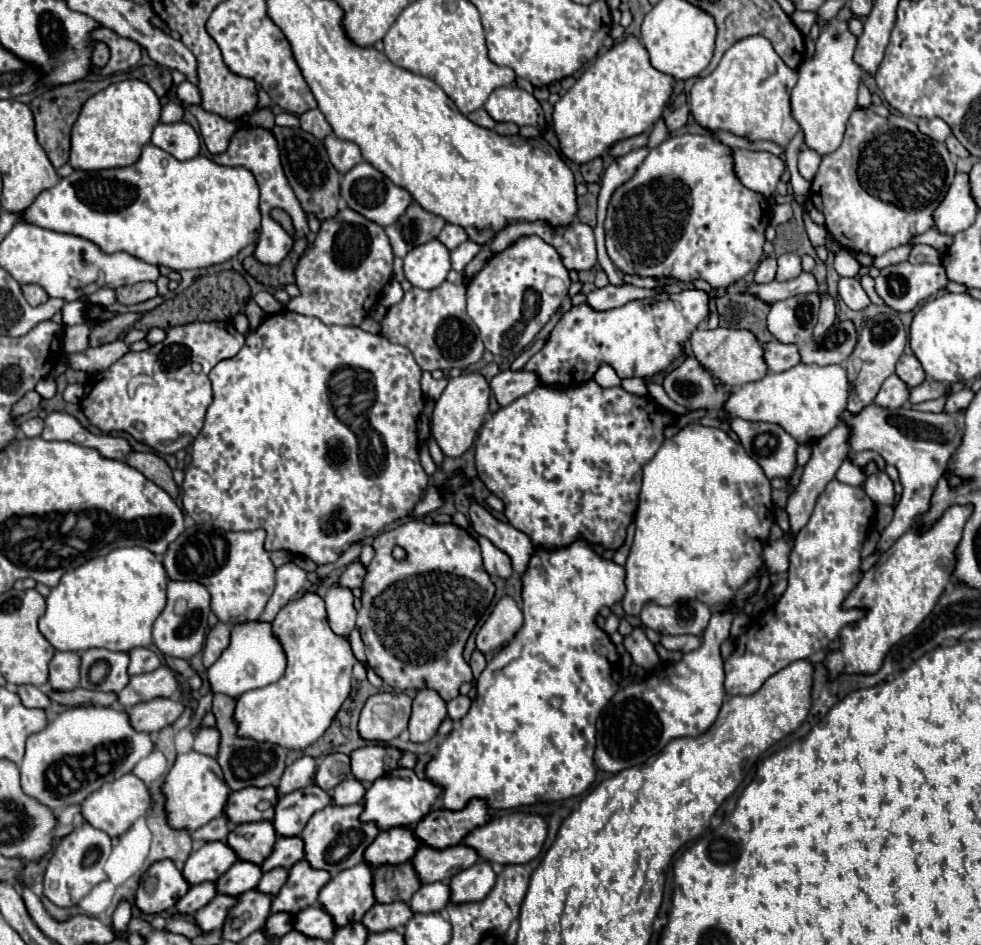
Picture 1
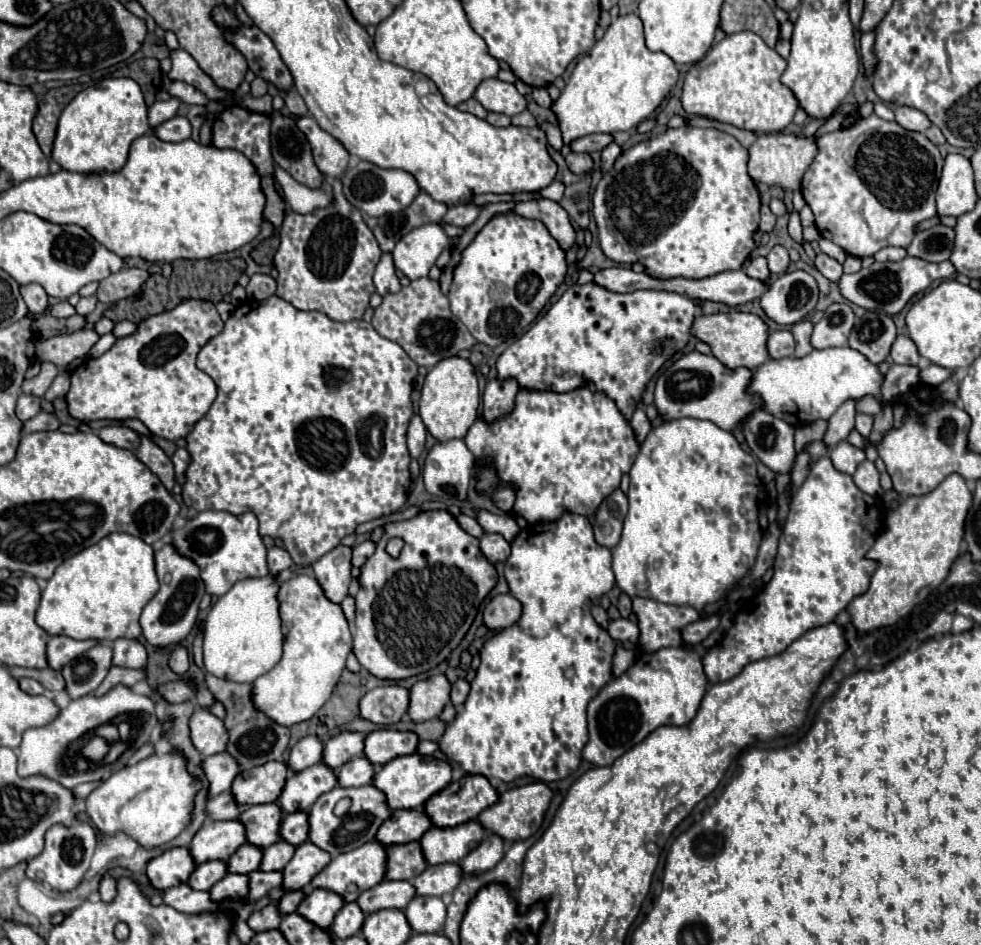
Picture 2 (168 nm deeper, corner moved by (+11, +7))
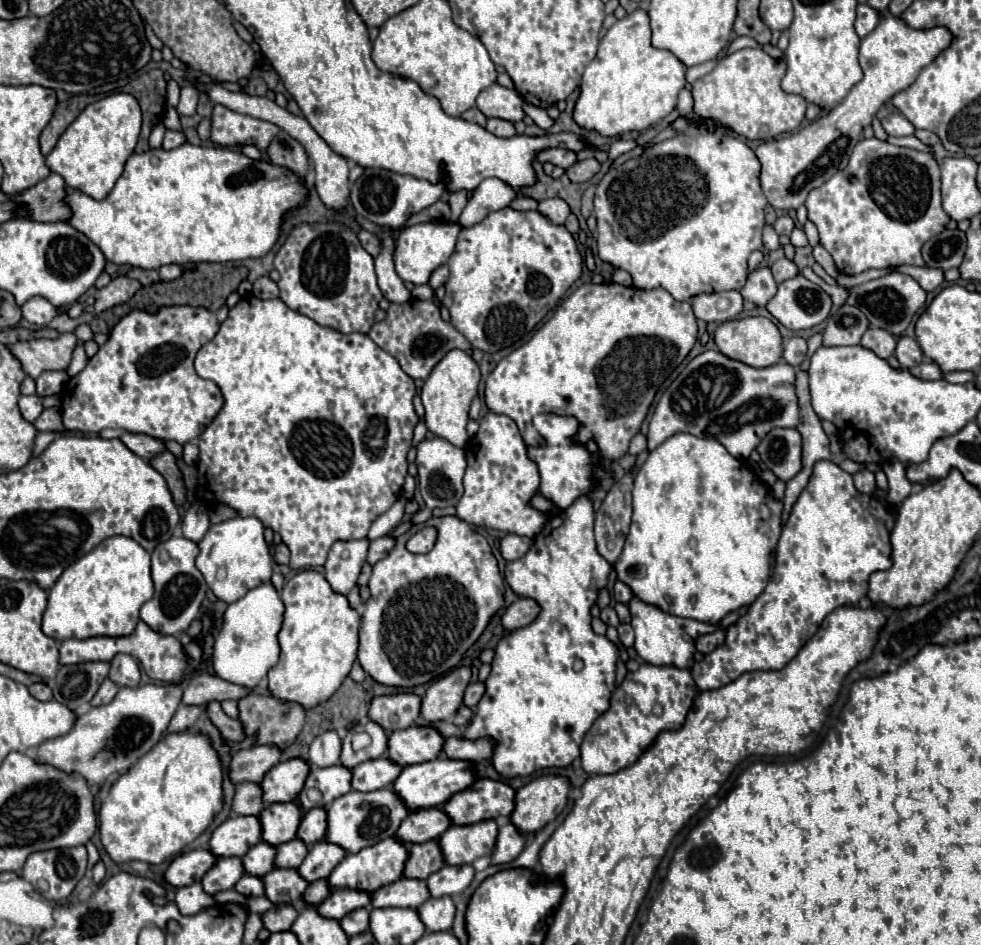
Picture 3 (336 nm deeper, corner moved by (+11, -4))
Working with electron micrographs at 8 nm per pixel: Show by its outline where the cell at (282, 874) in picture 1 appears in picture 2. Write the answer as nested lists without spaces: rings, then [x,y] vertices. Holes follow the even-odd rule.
[[[285,841],[273,843],[269,849],[263,851],[263,861],[259,865],[259,871],[265,871],[265,873],[281,871],[289,863],[289,859],[293,857],[293,851],[295,851],[295,847]]]

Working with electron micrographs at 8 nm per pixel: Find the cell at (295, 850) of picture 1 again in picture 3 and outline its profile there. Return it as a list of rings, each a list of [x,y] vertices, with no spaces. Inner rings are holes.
[[[311,808],[305,812],[301,826],[297,830],[297,838],[305,840],[305,844],[315,844],[323,840],[327,834],[327,810],[325,808]]]

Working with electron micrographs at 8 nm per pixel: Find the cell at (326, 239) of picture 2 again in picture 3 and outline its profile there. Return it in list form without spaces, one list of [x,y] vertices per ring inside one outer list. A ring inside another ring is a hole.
[[[337,222],[301,224],[291,232],[275,256],[281,274],[279,298],[317,324],[341,334],[367,334],[383,298],[373,272],[373,258],[361,248],[357,234]]]

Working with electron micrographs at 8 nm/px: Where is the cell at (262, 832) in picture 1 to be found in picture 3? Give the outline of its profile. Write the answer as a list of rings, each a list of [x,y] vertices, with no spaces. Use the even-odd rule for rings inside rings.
[[[297,800],[269,804],[259,814],[261,824],[263,824],[263,840],[273,846],[293,840],[297,834],[301,816],[303,816],[303,808],[301,804],[297,804]]]

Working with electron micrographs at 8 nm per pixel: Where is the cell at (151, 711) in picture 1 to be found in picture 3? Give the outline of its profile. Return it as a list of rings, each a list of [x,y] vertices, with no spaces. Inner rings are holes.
[[[199,674],[191,678],[189,686],[183,692],[183,704],[207,704],[211,700],[241,700],[251,690],[245,686],[237,686],[221,680],[215,674]]]

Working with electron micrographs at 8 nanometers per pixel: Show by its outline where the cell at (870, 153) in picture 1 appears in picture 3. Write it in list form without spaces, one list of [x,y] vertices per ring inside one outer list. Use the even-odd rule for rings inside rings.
[[[877,138],[861,140],[845,168],[837,176],[829,178],[821,188],[815,188],[805,202],[809,220],[819,230],[819,240],[825,250],[833,256],[835,266],[841,274],[861,274],[869,268],[887,266],[925,266],[921,248],[935,234],[943,232],[951,220],[941,208],[941,178],[939,164],[931,152],[919,152],[913,148],[893,146]],[[849,176],[857,176],[857,182],[849,182]]]

